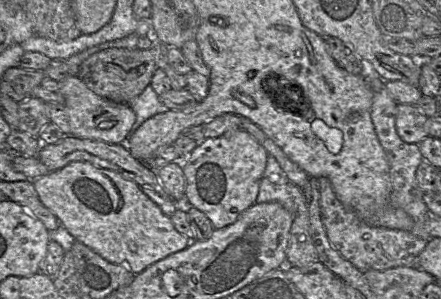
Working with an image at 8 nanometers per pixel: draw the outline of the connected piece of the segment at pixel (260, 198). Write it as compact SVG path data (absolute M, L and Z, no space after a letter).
M268 154L256 202L277 202L290 211L294 217L294 201L289 193L289 183L288 177L277 160Z

